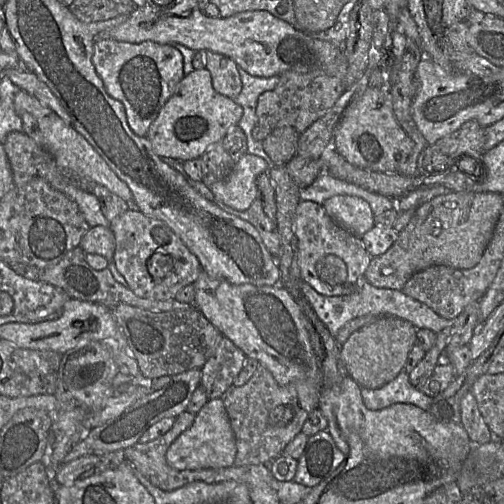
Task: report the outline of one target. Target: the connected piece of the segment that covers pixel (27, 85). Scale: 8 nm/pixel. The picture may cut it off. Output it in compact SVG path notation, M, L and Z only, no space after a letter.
M10 69L2 75L6 75L20 90L36 97L44 106L50 108L62 118L66 124L71 125L69 114L49 87L40 81L35 74L30 71Z

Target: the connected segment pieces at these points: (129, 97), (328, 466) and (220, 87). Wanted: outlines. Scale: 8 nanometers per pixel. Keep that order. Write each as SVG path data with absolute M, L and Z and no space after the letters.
M97 39L92 63L106 92L123 104L129 127L140 137L146 137L151 123L185 76L181 52L169 44L151 41L128 43Z
M327 429L308 437L294 476L296 482L314 487L334 472L345 455Z
M212 51L204 52L205 69L210 72L213 89L230 99L242 90L242 81L235 61Z

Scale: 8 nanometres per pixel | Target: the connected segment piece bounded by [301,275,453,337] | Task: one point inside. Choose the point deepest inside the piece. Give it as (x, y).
(334, 311)

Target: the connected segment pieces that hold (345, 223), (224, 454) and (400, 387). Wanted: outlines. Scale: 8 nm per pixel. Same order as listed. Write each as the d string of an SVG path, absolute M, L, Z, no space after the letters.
M335 195L326 199L322 206L338 225L355 236L361 237L375 226L375 215L361 197Z
M222 397L209 399L193 424L182 432L166 452L167 463L177 470L228 468L234 465L236 443Z
M403 369L395 379L376 389L361 389L364 405L370 410L381 410L396 403L413 404L428 411L433 398L424 394L409 381L409 373Z

